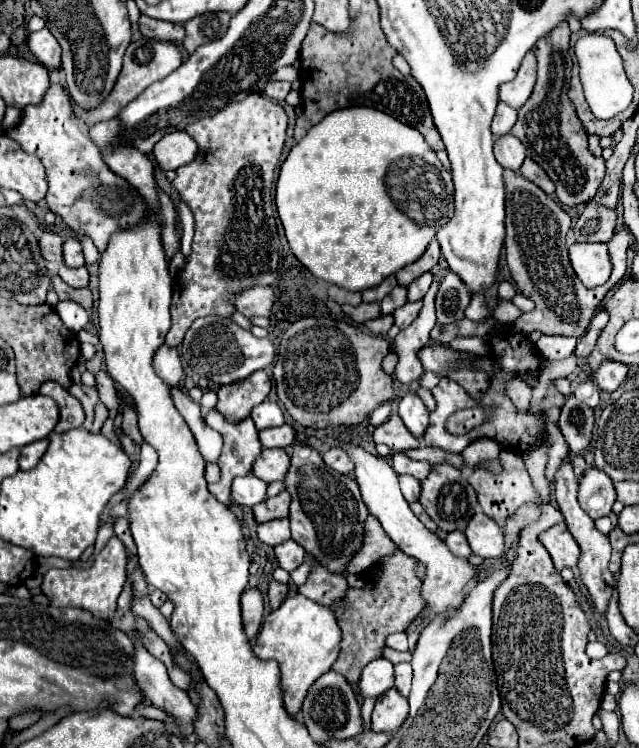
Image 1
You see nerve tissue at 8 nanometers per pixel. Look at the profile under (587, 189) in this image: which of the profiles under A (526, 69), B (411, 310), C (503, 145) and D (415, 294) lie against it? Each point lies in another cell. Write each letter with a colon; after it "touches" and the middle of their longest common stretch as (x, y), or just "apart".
A: touches (535, 78)
B: apart
C: touches (520, 142)
D: apart

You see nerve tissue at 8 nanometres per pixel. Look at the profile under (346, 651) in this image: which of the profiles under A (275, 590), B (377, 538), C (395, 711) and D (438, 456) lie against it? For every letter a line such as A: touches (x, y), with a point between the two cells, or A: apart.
A: apart
B: touches (377, 560)
C: apart
D: apart

